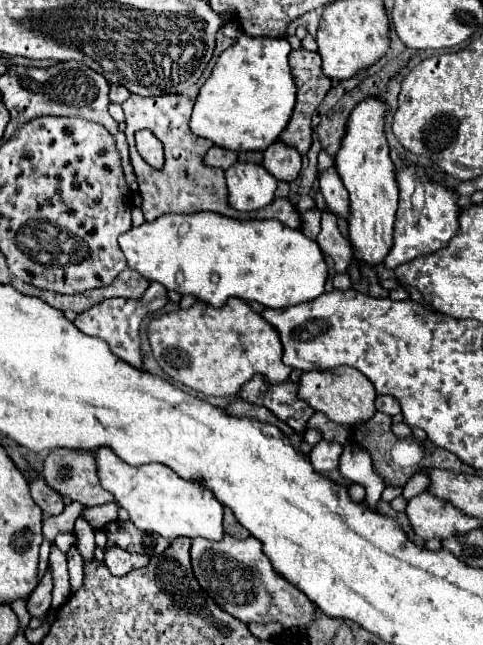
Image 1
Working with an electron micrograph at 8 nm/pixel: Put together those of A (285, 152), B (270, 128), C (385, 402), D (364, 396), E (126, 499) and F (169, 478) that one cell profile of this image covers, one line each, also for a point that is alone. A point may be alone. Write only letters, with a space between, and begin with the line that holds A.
A
B
C
D
E F

